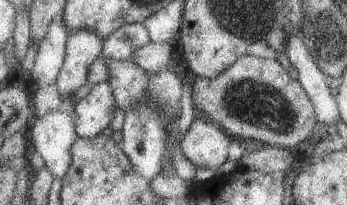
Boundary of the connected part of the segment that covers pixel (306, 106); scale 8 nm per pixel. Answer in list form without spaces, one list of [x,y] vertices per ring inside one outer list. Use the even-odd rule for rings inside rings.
[[[242,56],[231,68],[214,79],[198,77],[194,84],[193,106],[220,124],[234,140],[260,140],[264,146],[293,148],[314,134],[317,112],[299,80],[291,78],[277,59]]]

